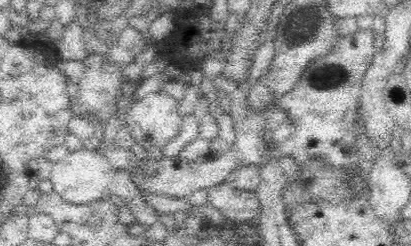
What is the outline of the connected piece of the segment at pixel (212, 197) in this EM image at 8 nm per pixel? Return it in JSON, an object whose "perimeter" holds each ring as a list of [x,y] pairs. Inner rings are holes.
{"perimeter":[[[227,181],[211,185],[206,190],[207,204],[220,211],[220,218],[230,223],[257,221],[260,210],[255,192],[235,190]]]}

